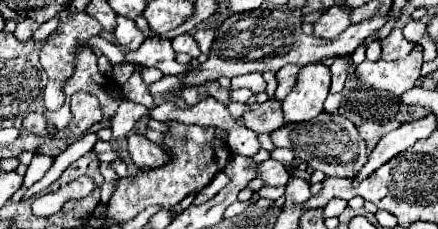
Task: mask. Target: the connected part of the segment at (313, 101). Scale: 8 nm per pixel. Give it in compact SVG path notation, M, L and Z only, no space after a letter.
M323 62L303 66L293 90L283 100L285 122L307 122L319 116L329 94L329 78L331 70Z

